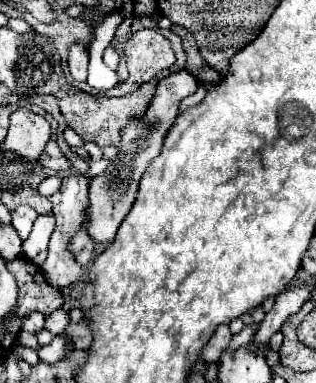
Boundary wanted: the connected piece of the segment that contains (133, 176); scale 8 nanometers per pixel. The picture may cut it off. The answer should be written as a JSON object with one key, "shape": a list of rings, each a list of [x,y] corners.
{"shape":[[[186,69],[160,79],[158,93],[156,93],[154,101],[150,103],[150,113],[146,113],[146,117],[150,117],[150,121],[146,121],[146,125],[138,125],[138,121],[134,119],[134,121],[130,121],[130,125],[126,125],[126,129],[122,129],[122,147],[118,147],[120,149],[118,157],[114,161],[110,161],[108,169],[102,175],[90,179],[90,187],[88,187],[88,207],[86,207],[84,215],[88,221],[90,237],[94,237],[94,243],[98,243],[98,245],[110,243],[116,237],[120,223],[124,221],[124,217],[128,215],[128,211],[136,199],[138,183],[140,183],[148,163],[162,151],[164,137],[178,117],[180,101],[184,97],[192,95],[196,89],[198,89],[198,81]]]}

